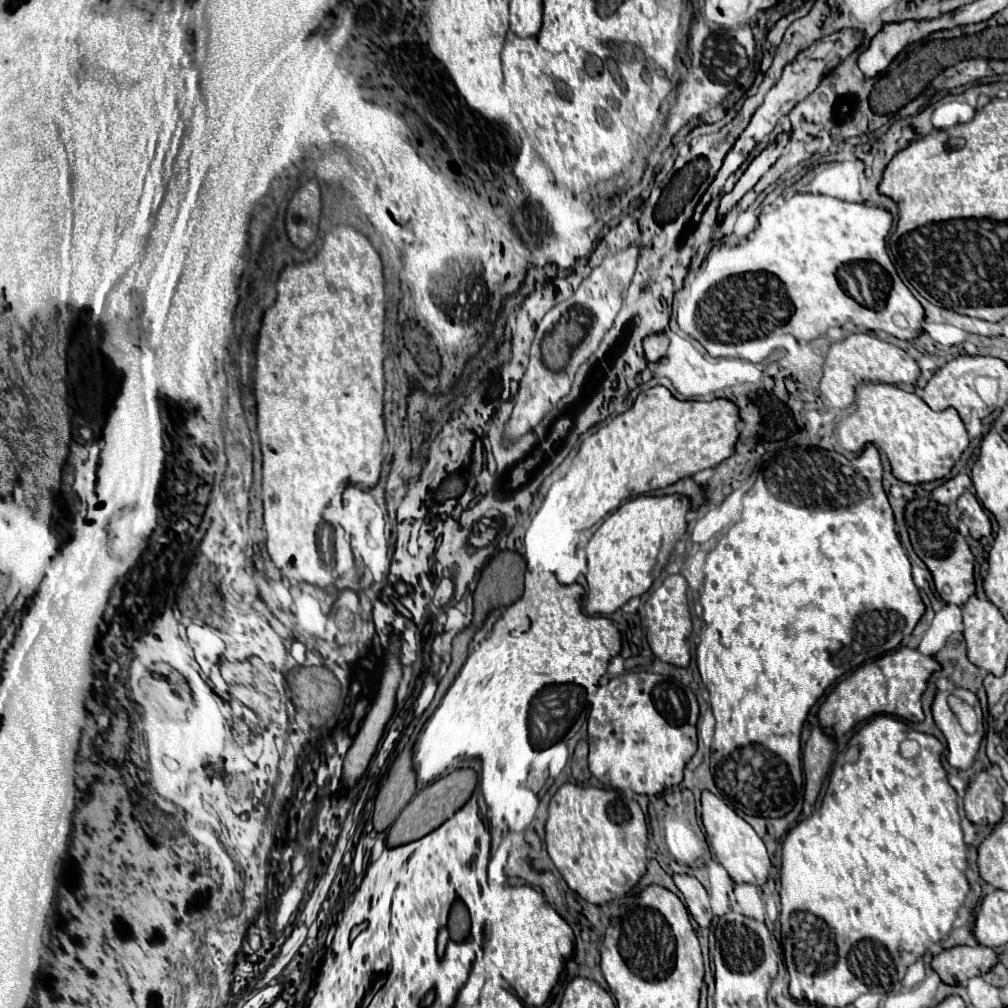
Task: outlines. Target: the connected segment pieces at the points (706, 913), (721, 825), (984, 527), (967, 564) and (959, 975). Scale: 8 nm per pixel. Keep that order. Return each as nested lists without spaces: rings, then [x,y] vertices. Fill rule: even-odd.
[[[673,874],[673,882],[681,890],[685,906],[687,906],[689,914],[695,918],[695,922],[701,928],[709,926],[713,912],[711,912],[711,906],[709,906],[709,896],[707,896],[705,888],[701,886],[701,882],[697,878],[685,876],[685,874]]]
[[[703,790],[701,806],[703,806],[701,820],[703,820],[703,826],[705,826],[709,846],[711,846],[713,854],[717,856],[717,860],[725,866],[729,876],[735,882],[749,882],[749,884],[755,884],[755,886],[765,884],[765,880],[769,876],[771,860],[769,860],[769,854],[765,850],[763,840],[755,834],[755,830],[741,816],[737,816],[735,810],[728,806],[724,799],[711,794],[709,790]]]
[[[963,492],[957,500],[957,506],[961,510],[961,518],[969,528],[969,534],[973,538],[981,538],[981,536],[991,536],[991,522],[989,516],[985,514],[985,510],[981,508],[981,504],[977,502],[977,498],[971,492]]]
[[[915,498],[905,506],[905,522],[911,536],[915,554],[927,564],[933,574],[933,582],[941,598],[949,604],[965,604],[967,598],[975,592],[973,580],[973,554],[965,538],[957,530],[957,520],[949,518],[949,508],[935,502],[933,498]]]
[[[955,946],[933,956],[931,968],[939,974],[941,982],[949,986],[967,986],[969,978],[983,976],[995,962],[997,956],[991,948]]]

